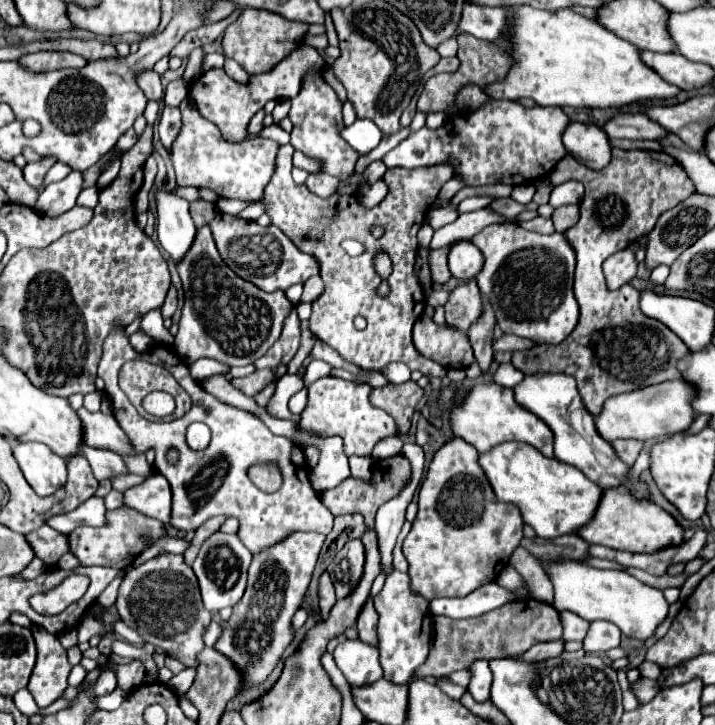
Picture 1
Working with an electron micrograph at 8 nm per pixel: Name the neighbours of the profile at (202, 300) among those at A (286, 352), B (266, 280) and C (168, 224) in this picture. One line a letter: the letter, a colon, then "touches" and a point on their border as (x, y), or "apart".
A: touches (277, 337)
B: touches (234, 271)
C: touches (190, 247)

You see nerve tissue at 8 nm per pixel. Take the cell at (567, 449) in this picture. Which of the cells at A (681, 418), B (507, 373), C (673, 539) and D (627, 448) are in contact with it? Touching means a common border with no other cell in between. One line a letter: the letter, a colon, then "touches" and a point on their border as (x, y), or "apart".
A: touches (600, 433)
B: touches (519, 383)
C: touches (629, 492)
D: touches (617, 456)

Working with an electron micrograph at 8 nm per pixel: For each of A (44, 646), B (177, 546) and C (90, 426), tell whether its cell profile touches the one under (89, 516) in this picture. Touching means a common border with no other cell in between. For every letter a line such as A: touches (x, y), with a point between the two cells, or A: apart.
A: apart
B: apart
C: apart

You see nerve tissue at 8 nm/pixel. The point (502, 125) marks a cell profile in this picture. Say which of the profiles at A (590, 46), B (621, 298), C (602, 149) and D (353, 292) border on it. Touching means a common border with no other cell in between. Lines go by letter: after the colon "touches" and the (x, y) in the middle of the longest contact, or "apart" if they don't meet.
A: touches (505, 99)
B: touches (555, 164)
C: touches (562, 138)
D: touches (424, 166)

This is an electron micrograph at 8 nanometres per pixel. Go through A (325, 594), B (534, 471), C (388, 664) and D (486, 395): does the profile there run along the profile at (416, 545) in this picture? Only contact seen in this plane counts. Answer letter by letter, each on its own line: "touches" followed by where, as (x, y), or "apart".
A: apart
B: touches (495, 495)
C: touches (414, 590)
D: touches (468, 442)

